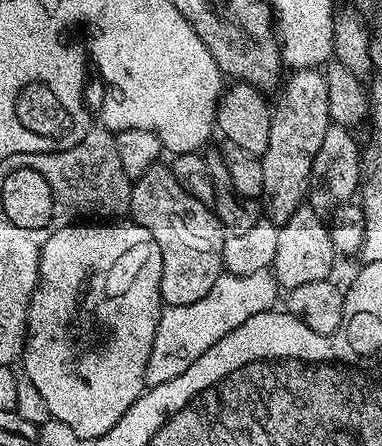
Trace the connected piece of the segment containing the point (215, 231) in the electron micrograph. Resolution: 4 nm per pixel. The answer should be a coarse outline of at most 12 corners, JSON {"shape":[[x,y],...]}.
{"shape":[[156,162],[130,218],[158,240],[160,301],[194,304],[225,273],[212,206]]}

